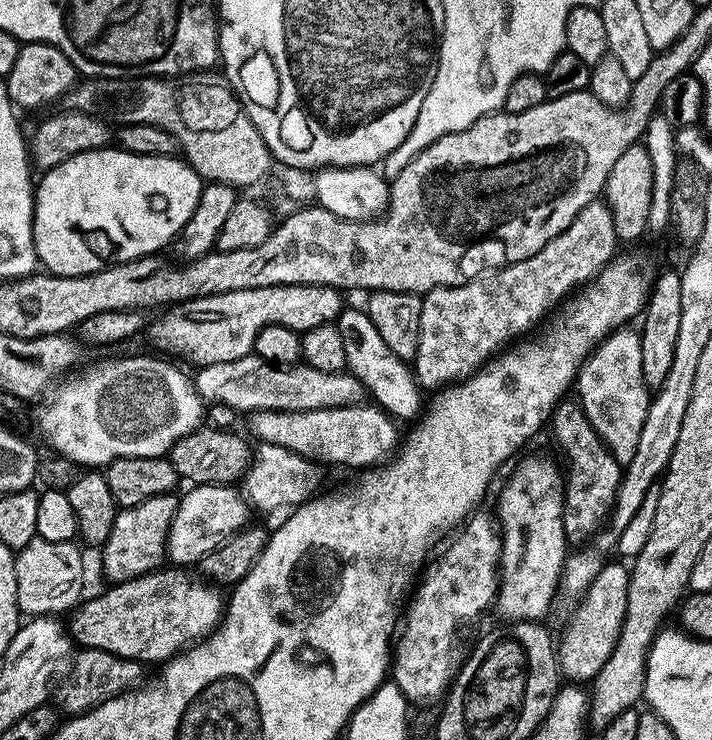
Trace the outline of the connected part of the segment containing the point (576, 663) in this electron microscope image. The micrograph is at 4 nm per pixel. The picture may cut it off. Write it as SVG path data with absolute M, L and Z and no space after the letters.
M614 560L605 564L601 572L579 597L580 605L572 616L572 621L564 628L564 637L558 640L558 663L560 675L568 682L592 682L606 665L619 638L623 619L630 611L629 597L630 570Z

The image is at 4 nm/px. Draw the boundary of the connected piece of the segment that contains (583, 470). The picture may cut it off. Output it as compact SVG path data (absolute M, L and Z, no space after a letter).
M562 400L557 404L552 412L551 428L555 442L566 458L563 530L569 545L580 546L591 541L607 523L615 504L623 469L610 454L609 448L602 442L577 401Z

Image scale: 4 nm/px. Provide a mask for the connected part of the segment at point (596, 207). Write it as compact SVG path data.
M593 202L586 205L582 214L578 214L578 218L574 218L574 222L570 222L570 226L566 226L558 238L542 246L538 254L522 262L514 262L508 268L498 268L479 276L477 280L459 284L457 288L435 288L423 293L422 314L418 322L418 350L414 361L416 383L424 390L444 390L450 382L467 380L473 372L479 372L501 350L527 337L527 332L555 304L563 305L577 289L589 283L604 267L612 263L618 252L616 244L618 245L618 237L614 230L612 211L607 203Z

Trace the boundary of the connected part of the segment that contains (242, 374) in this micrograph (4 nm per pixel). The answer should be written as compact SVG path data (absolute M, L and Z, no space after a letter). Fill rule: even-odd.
M251 354L237 361L222 362L220 373L220 400L236 412L305 412L323 408L341 408L359 404L365 399L365 385L347 370L326 374L326 370L314 370L307 366L281 366Z

